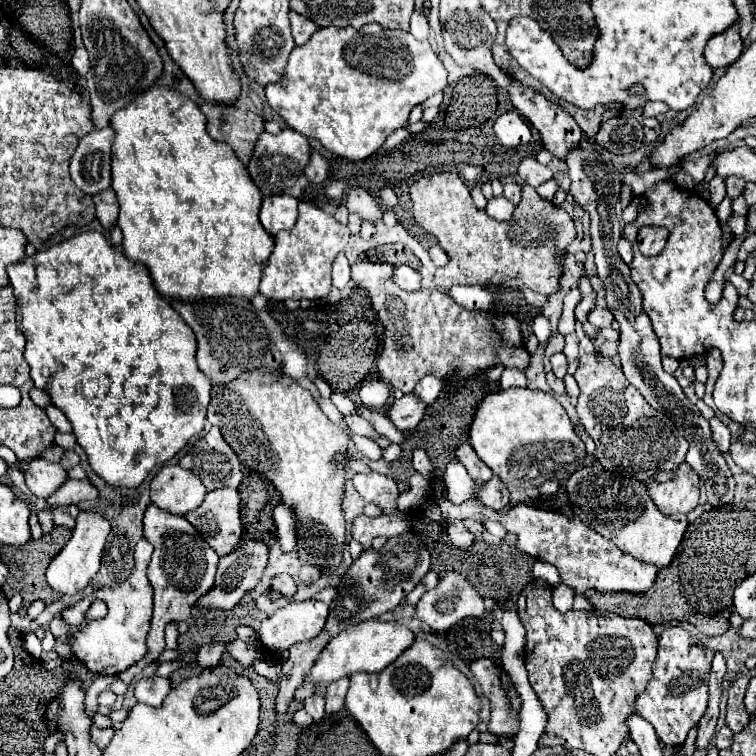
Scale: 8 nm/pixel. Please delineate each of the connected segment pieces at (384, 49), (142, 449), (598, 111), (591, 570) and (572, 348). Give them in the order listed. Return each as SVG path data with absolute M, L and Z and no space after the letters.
M368 24L360 30L352 28L352 26L346 26L346 28L336 28L336 26L328 26L328 28L320 28L312 40L308 40L304 46L296 46L290 54L290 60L288 60L288 66L284 70L284 76L282 80L274 82L274 84L268 84L266 86L266 100L268 104L272 106L274 112L278 112L284 122L288 124L288 128L308 136L308 138L314 138L318 140L326 150L330 150L332 154L340 156L340 158L348 158L348 160L364 160L368 158L370 154L374 154L384 142L386 138L396 130L396 128L402 128L408 124L408 116L410 116L410 110L416 106L416 104L422 104L426 98L430 98L432 94L440 92L446 88L446 68L444 64L440 62L440 58L436 56L436 52L430 48L428 42L418 42L410 32L396 32L396 30L384 30L380 28L378 24Z
M82 232L70 240L54 244L42 252L36 252L30 258L10 264L6 270L8 270L10 286L14 288L14 296L16 296L16 320L24 338L26 338L24 358L30 366L30 376L34 380L34 386L48 392L52 398L52 404L58 406L68 416L68 420L74 426L76 442L86 450L88 462L98 476L102 476L112 486L142 484L142 480L148 476L148 472L156 464L168 462L178 450L182 450L186 446L186 442L194 434L202 432L202 428L206 424L206 408L210 402L210 384L208 384L208 378L204 376L204 372L200 372L200 368L196 364L196 348L198 348L196 336L188 328L188 324L184 324L184 320L180 320L180 314L170 306L170 302L164 300L154 290L148 268L144 264L132 262L124 254L114 252L114 248L106 242L106 238L100 232Z
M610 104L610 106L596 106L594 110L580 110L578 108L578 126L584 130L584 134L592 136L598 132L600 128L600 118L602 118L602 112L606 108L620 108L620 104Z
M442 500L440 514L446 520L474 518L480 524L484 524L484 520L500 522L508 534L516 536L516 548L522 554L554 564L560 572L562 582L566 586L572 586L578 594L584 594L584 590L588 588L596 588L602 592L646 592L656 580L656 572L658 572L656 566L644 564L620 552L612 542L604 540L600 534L592 532L592 528L584 526L580 518L566 518L564 514L532 508L528 504L518 504L506 516L502 516L482 506L478 500L468 500L460 506L452 504L450 500Z
M569 334L565 336L565 346L563 353L566 355L569 362L578 359L579 341L575 334Z

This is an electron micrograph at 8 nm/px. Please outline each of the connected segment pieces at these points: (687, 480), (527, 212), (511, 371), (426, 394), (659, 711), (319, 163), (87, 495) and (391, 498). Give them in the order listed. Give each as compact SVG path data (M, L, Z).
M680 464L680 468L676 468L674 472L674 480L662 484L652 482L646 486L656 508L666 516L692 512L698 506L700 496L700 480L692 470L688 470L688 464Z
M456 172L424 174L410 186L410 200L416 224L436 236L449 256L448 264L435 273L434 284L438 288L452 288L458 284L502 286L520 278L542 296L560 290L564 262L560 262L556 254L574 242L576 226L564 208L540 198L532 186L522 186L522 200L506 222L496 222L486 210L478 210L472 204L470 190Z
M506 368L500 376L500 390L508 390L510 386L526 386L526 376L524 372L516 370L516 368Z
M428 374L428 376L424 376L424 378L414 386L414 392L412 392L412 394L414 394L416 398L420 398L424 404L432 404L432 402L438 398L440 390L442 390L442 380L436 378L436 376L432 376L432 374Z
M682 626L666 628L658 638L658 656L654 660L654 674L646 690L636 698L636 714L646 718L658 738L668 744L682 744L688 730L698 724L708 708L708 676L714 652L706 648L696 636Z
M312 150L304 174L308 176L308 180L310 180L312 184L324 184L326 178L328 178L328 160L326 160L320 152Z
M88 478L68 480L68 484L64 484L64 488L60 488L60 492L56 492L56 496L48 498L48 504L70 506L70 504L78 504L82 500L94 500L94 498L98 498L98 488L94 484L90 484Z
M372 472L372 474L356 474L352 478L352 482L354 482L354 488L358 490L358 494L366 502L376 504L382 510L382 514L390 516L390 514L398 512L400 490L398 490L398 484L394 478Z

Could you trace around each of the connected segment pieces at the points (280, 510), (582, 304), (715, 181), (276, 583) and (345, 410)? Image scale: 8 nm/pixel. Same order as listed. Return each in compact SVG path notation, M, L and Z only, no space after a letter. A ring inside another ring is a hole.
M278 504L272 512L272 520L276 526L276 542L280 544L282 552L290 552L296 546L296 520L292 516L292 510L288 510L284 504Z
M586 276L580 278L580 286L578 286L578 290L582 292L582 300L580 300L578 306L576 306L576 320L580 320L580 322L584 324L584 328L586 328L586 334L592 336L592 334L596 334L596 330L588 324L586 316L588 316L588 312L596 306L596 292L592 290L590 280L588 280Z
M714 176L714 178L710 180L710 198L708 198L710 206L718 206L718 204L724 200L724 196L726 195L724 180L720 180L718 176Z
M286 574L274 576L274 578L272 578L272 588L278 590L282 596L294 596L294 592L296 592L294 580L292 580L290 576L286 576Z
M334 392L332 394L332 402L334 402L334 406L344 414L344 416L352 416L352 414L358 414L358 410L356 410L356 404L348 398L348 396L344 396L344 394L340 394L340 392Z

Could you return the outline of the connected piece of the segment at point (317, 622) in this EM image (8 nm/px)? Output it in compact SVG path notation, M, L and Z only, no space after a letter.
M320 600L290 602L278 608L260 626L260 642L268 652L288 650L296 642L316 638L326 622L328 604Z

